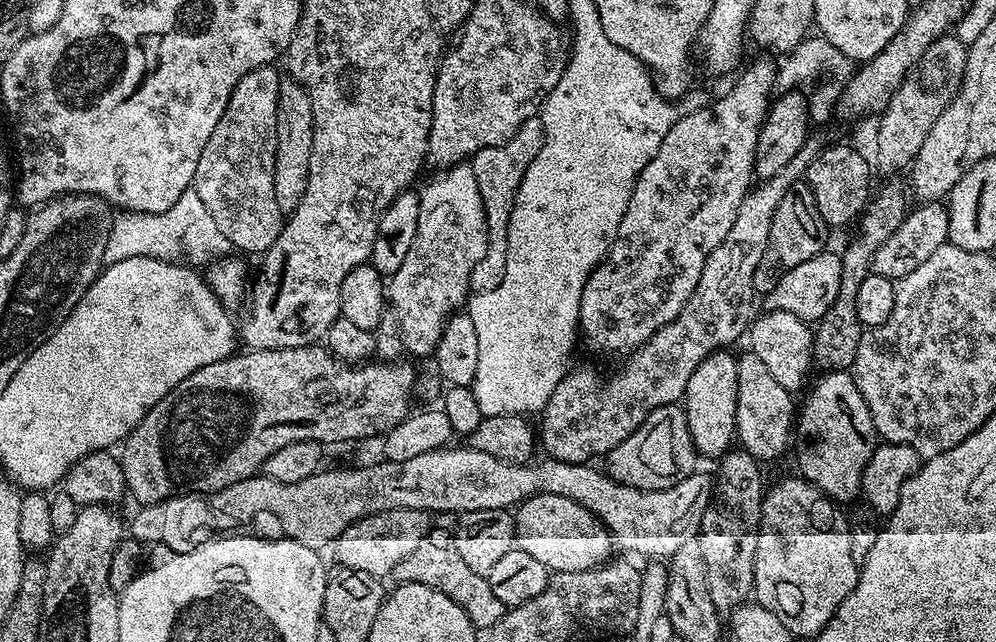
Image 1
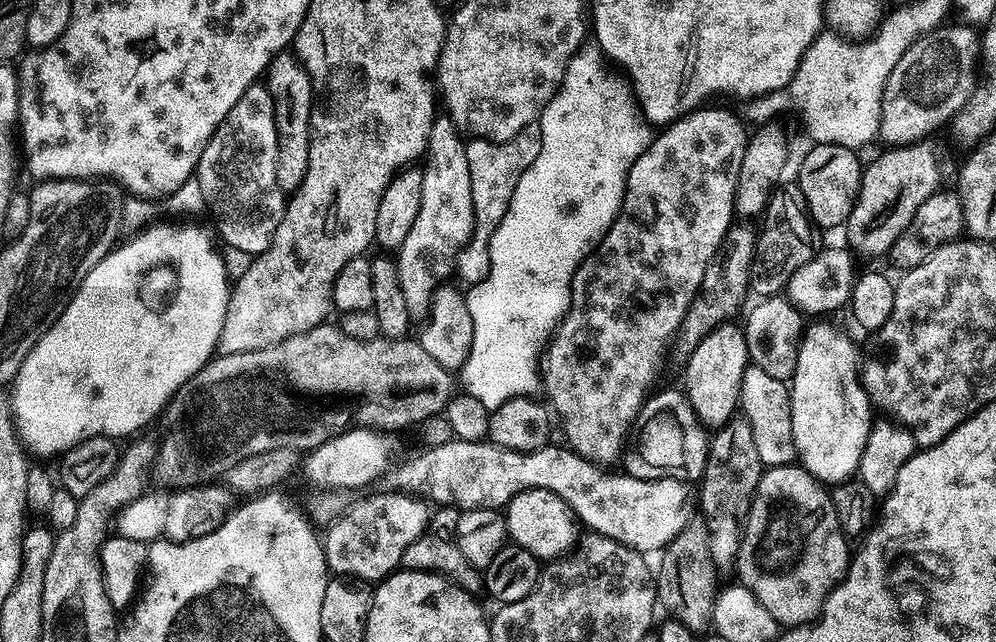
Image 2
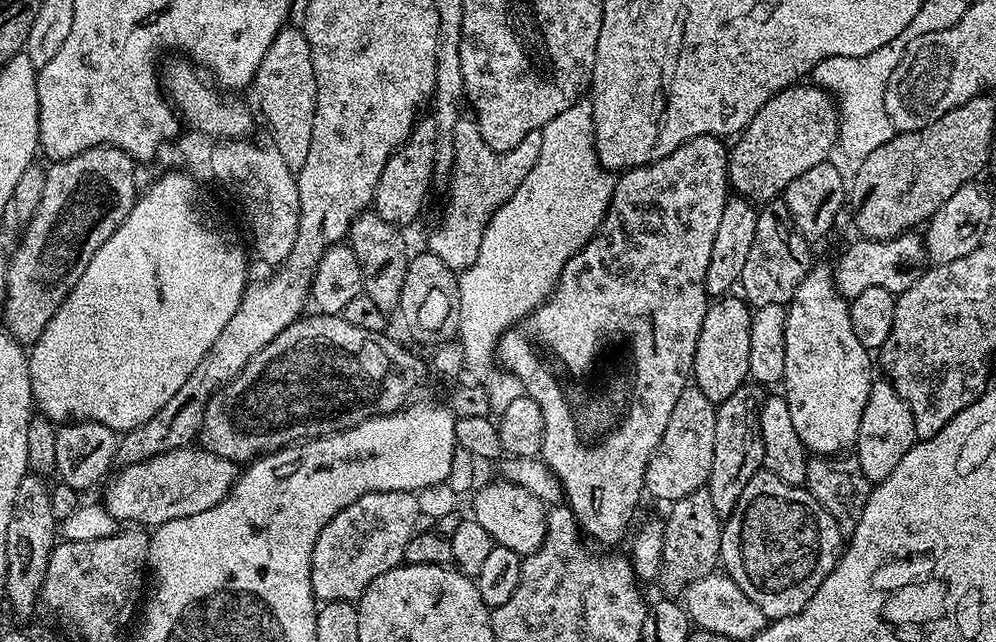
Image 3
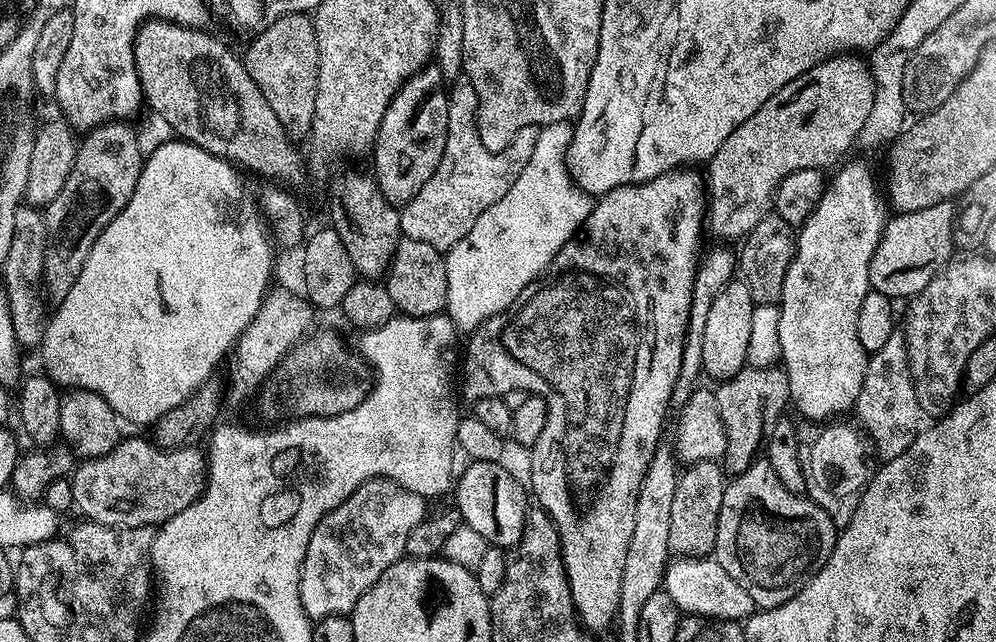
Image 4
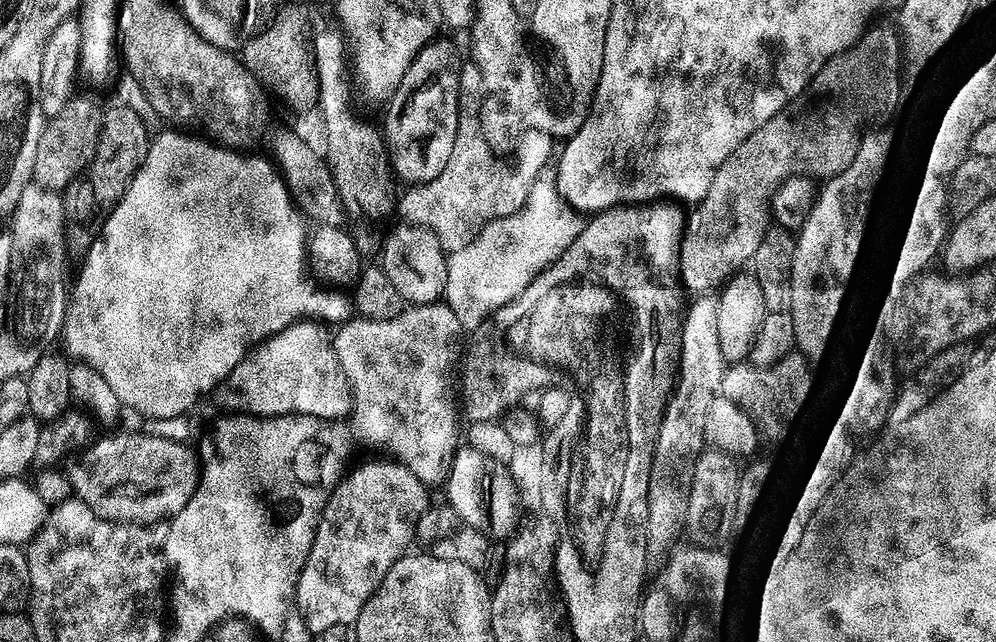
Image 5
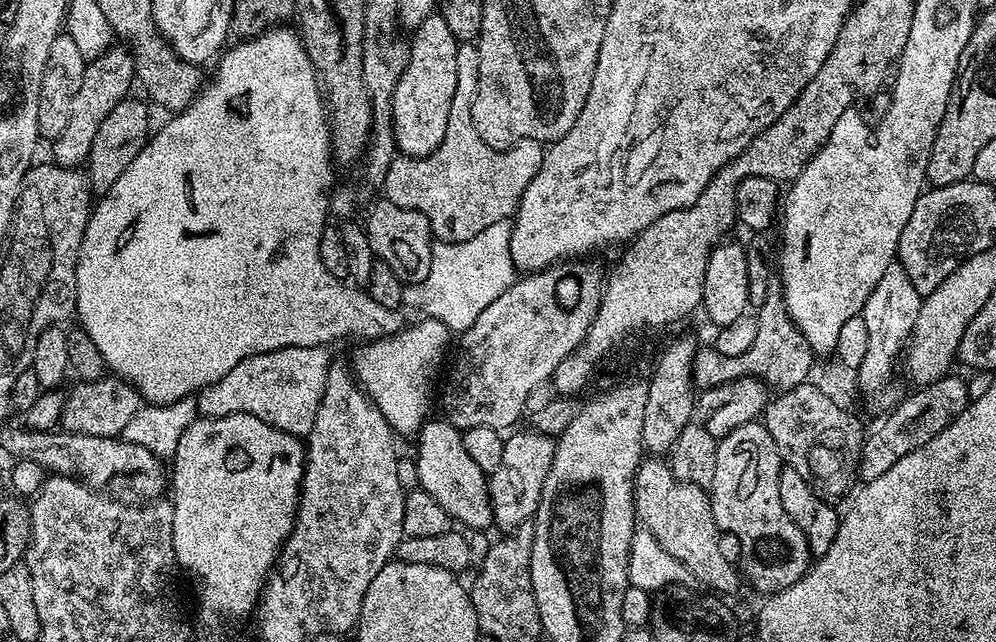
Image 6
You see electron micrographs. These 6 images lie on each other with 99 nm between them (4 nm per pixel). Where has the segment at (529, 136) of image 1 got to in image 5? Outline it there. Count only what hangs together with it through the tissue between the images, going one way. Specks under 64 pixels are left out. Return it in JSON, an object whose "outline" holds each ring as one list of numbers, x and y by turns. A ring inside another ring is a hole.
{"outline":[[475,62,467,63,461,63,458,68,458,134,454,134,454,150,450,150,446,166,442,166,434,179,405,187,405,192,398,196,399,219,430,230,448,254,469,244,490,221,514,214,524,207,536,180,536,164,530,153,522,153,520,160,511,164,508,158,501,158,486,146,480,129,480,71]]}

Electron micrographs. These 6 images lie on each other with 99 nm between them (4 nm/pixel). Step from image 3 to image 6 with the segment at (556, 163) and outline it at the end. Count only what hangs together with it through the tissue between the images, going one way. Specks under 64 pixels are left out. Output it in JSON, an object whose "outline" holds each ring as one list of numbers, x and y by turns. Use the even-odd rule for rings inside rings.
{"outline":[[503,220,502,222,494,222,494,226,486,226,486,230,482,230,482,234,478,234,466,242,458,242,457,244,433,243,430,274,426,274,423,282,415,285,414,288,416,304,424,311,421,313,425,317,441,320,447,328,456,334,463,334,470,326,474,326,478,314,482,314,482,310,491,300,501,296,510,283,510,277,513,275,511,272,514,272,510,247,511,238,511,223,508,220]]}

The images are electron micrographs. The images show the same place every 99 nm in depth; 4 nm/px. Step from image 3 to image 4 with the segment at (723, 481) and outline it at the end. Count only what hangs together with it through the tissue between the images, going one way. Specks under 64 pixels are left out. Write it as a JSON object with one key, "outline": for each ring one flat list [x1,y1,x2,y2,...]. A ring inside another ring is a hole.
{"outline":[[783,367,749,368,731,376,715,389,718,414,726,434,726,450,723,467,729,473,739,474,746,471,758,459,765,447,770,426,785,415,784,407,789,407,788,374]]}

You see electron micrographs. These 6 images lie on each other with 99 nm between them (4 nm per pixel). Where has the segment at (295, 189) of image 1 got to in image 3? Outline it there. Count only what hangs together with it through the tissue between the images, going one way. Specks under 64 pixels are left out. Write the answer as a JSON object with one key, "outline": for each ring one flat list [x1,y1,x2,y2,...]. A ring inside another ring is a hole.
{"outline":[[285,26,274,38,266,52,252,83,264,120,272,131,270,143,276,148,289,170,300,172,306,166,310,151,310,138,314,135,314,114,316,113,317,82,314,78,313,56,303,31]]}

